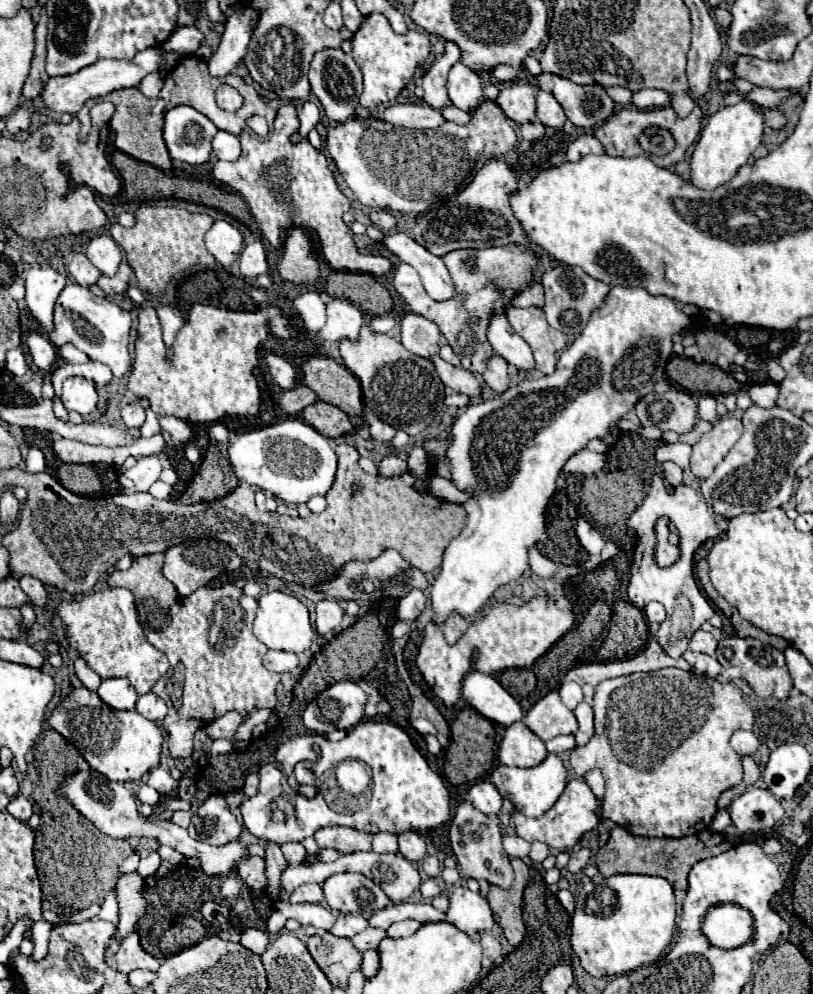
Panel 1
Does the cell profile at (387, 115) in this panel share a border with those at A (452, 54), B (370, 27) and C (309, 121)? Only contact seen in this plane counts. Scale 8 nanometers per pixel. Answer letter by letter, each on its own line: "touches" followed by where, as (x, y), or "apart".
A: touches (430, 105)
B: touches (387, 105)
C: apart

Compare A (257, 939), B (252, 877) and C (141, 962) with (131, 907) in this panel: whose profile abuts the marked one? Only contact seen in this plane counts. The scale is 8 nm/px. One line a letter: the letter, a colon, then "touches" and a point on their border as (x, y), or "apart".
A: apart
B: apart
C: touches (129, 933)

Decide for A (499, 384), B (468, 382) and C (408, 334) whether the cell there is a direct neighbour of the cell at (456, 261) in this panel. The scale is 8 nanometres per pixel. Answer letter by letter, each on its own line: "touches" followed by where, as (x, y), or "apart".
A: touches (486, 363)
B: touches (467, 369)
C: touches (429, 320)

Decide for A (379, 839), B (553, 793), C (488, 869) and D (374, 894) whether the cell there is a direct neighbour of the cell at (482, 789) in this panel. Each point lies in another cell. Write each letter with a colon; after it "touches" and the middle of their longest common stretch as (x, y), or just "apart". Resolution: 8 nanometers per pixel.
A: apart
B: touches (495, 786)
C: touches (479, 809)
D: apart

